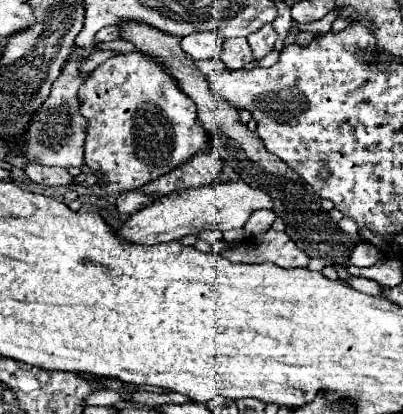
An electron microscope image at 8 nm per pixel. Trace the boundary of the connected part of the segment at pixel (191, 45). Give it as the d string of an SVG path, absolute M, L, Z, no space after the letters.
M204 30L204 32L184 36L180 46L194 60L208 60L208 58L218 58L222 42L224 38L220 38L220 34L216 34L214 30Z

